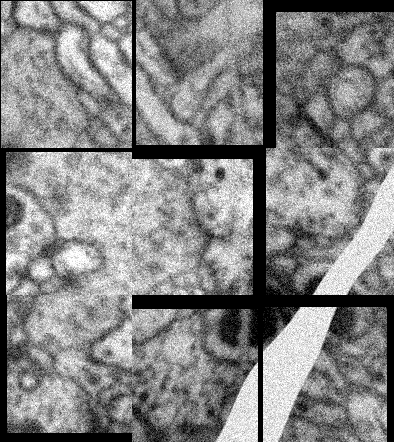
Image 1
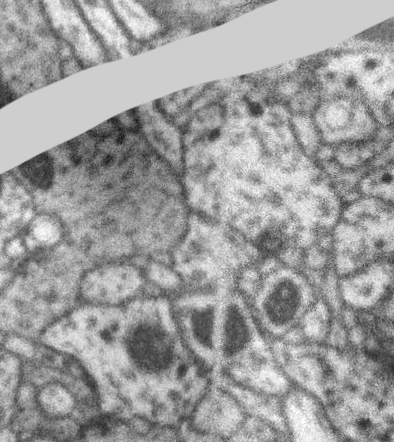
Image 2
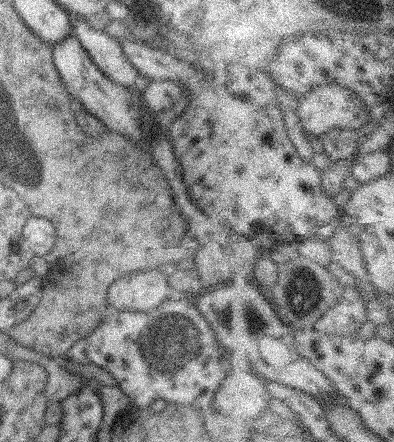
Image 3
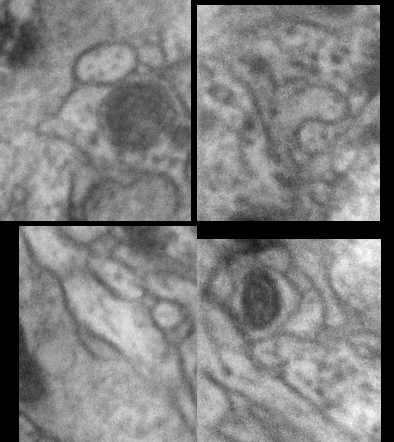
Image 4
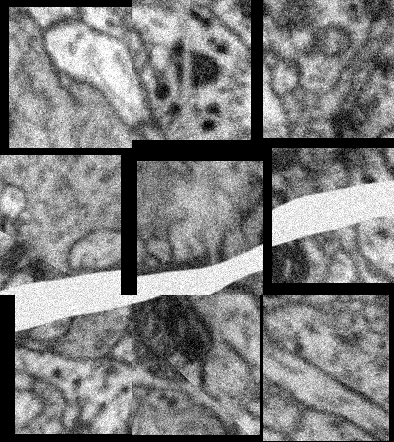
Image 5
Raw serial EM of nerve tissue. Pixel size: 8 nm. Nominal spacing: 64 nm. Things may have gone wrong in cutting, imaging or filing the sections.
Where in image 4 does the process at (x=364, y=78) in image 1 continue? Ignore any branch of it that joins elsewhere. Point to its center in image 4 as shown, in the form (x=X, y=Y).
(x=322, y=104)

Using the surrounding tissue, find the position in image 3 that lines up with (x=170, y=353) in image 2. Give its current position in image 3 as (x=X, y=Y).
(x=190, y=344)

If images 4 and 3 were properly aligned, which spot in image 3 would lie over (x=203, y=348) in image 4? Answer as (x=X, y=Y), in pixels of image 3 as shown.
(x=242, y=339)

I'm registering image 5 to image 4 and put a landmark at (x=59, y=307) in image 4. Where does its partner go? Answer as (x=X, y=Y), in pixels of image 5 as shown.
(x=38, y=47)

